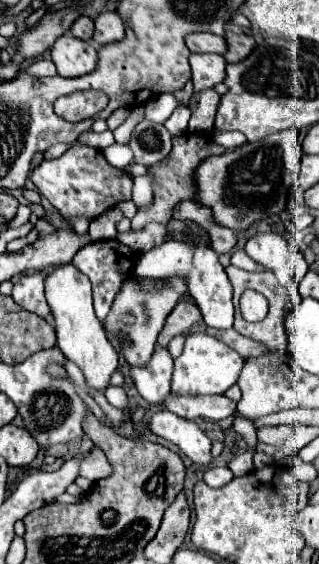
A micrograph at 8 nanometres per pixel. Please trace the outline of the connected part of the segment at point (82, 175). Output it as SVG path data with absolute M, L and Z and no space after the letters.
M76 141L66 153L56 159L42 159L32 169L30 179L66 221L74 217L86 217L90 221L94 217L100 217L108 207L128 201L134 185L128 171L112 167L100 149L84 145L80 141Z

